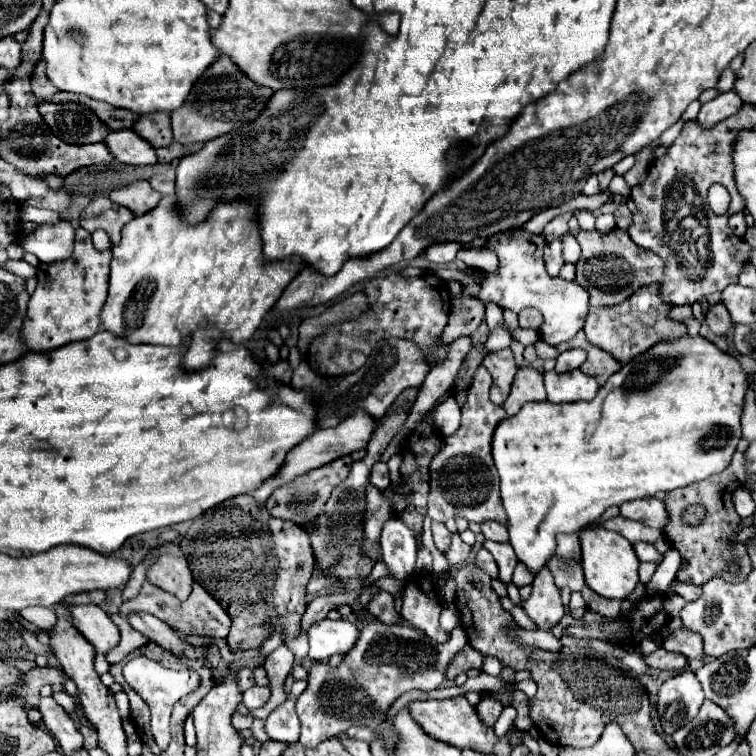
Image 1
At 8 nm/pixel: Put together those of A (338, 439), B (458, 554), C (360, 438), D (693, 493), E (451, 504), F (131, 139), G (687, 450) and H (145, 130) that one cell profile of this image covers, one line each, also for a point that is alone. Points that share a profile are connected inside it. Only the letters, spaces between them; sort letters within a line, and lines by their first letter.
A C
B
D
E
F
G
H

